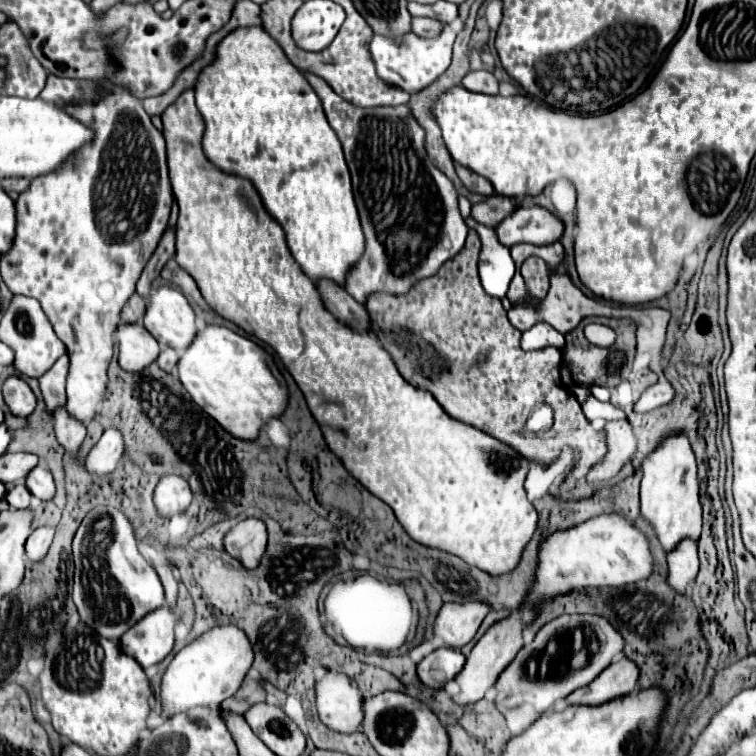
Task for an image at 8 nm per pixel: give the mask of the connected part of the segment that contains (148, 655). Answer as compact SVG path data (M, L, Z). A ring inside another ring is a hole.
M166 605L150 613L150 617L138 621L130 633L122 635L122 651L134 657L144 669L160 663L174 645L174 617L176 615Z

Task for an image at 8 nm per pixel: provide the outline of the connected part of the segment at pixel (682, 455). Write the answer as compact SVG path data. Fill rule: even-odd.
M684 435L668 437L658 451L646 457L642 463L642 489L640 489L640 517L654 529L662 549L674 551L680 541L700 537L702 507L698 501L696 459L692 447Z

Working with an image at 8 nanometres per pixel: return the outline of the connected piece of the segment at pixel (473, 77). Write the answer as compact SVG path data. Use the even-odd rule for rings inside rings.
M472 71L462 79L462 87L476 91L476 93L486 93L486 95L498 95L498 81L492 73L488 71Z

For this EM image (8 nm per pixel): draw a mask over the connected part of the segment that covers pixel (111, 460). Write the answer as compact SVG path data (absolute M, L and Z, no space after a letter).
M108 427L100 441L92 447L86 459L86 469L96 475L104 475L116 469L120 457L124 453L122 433L116 427Z

